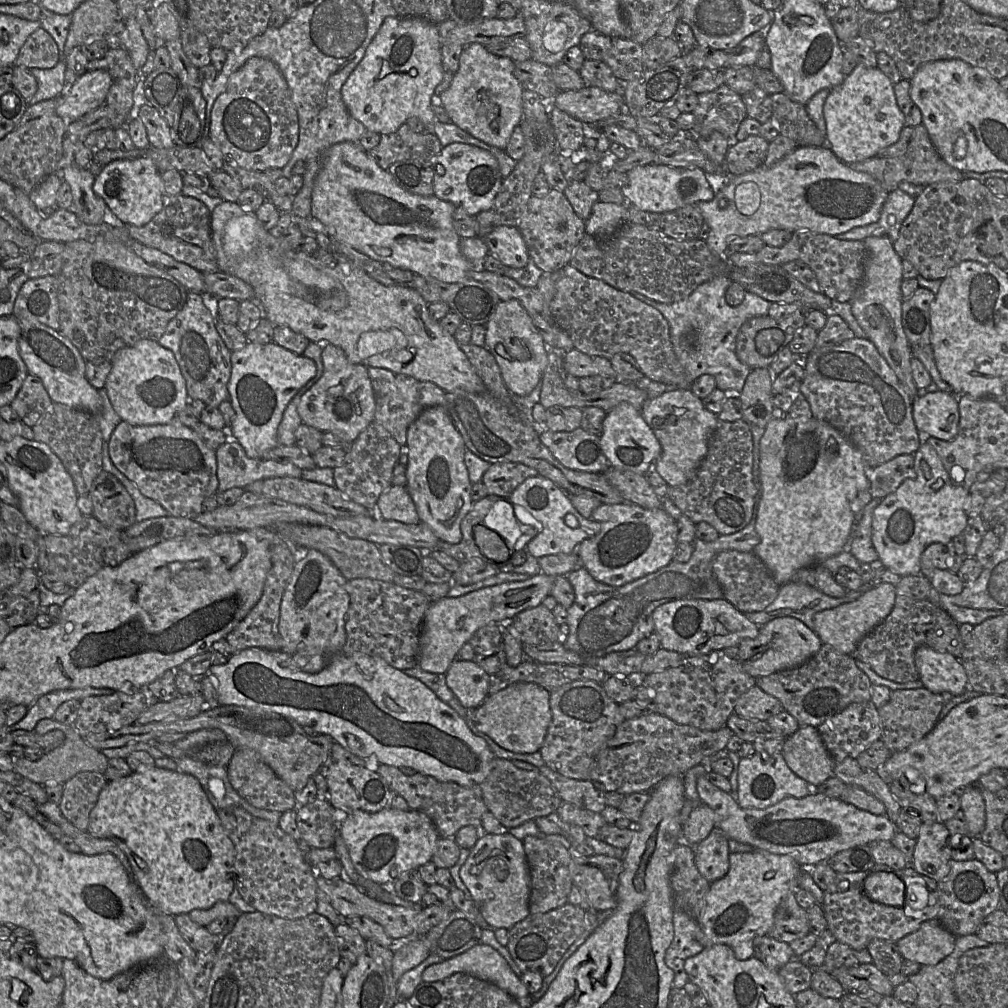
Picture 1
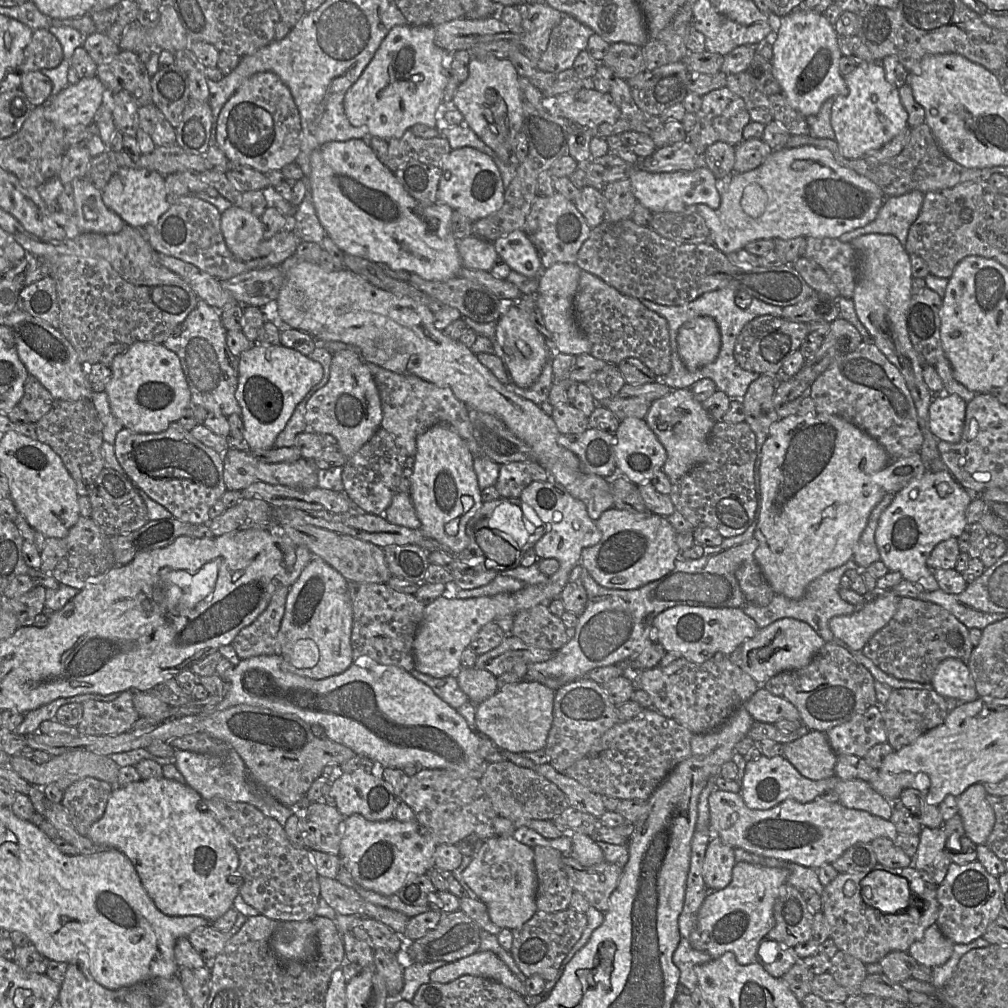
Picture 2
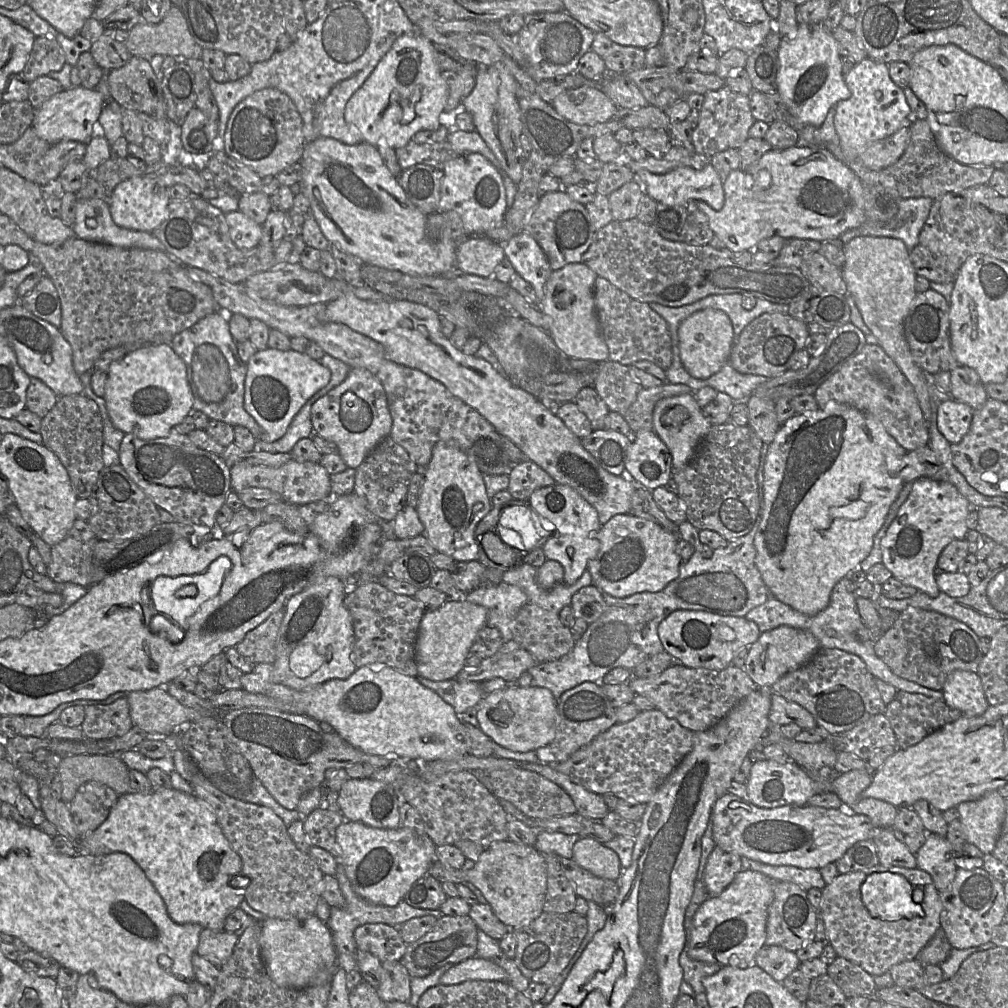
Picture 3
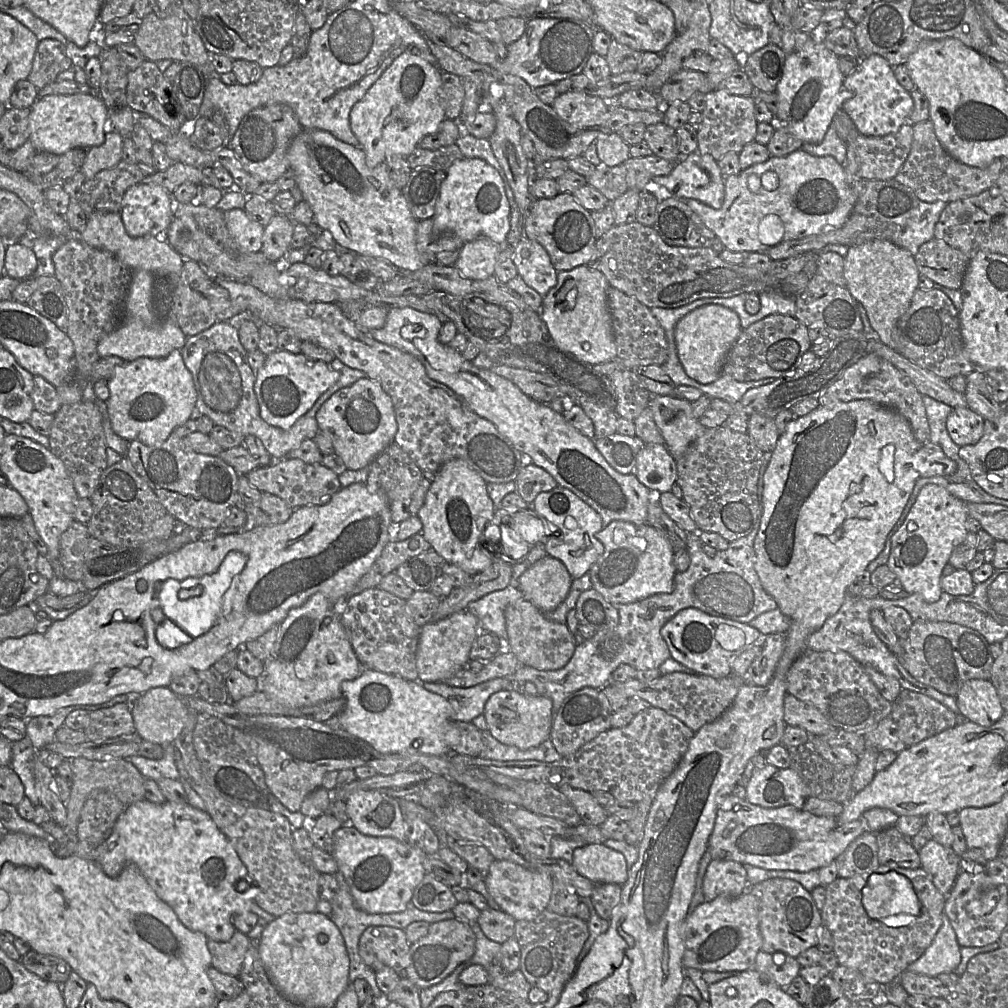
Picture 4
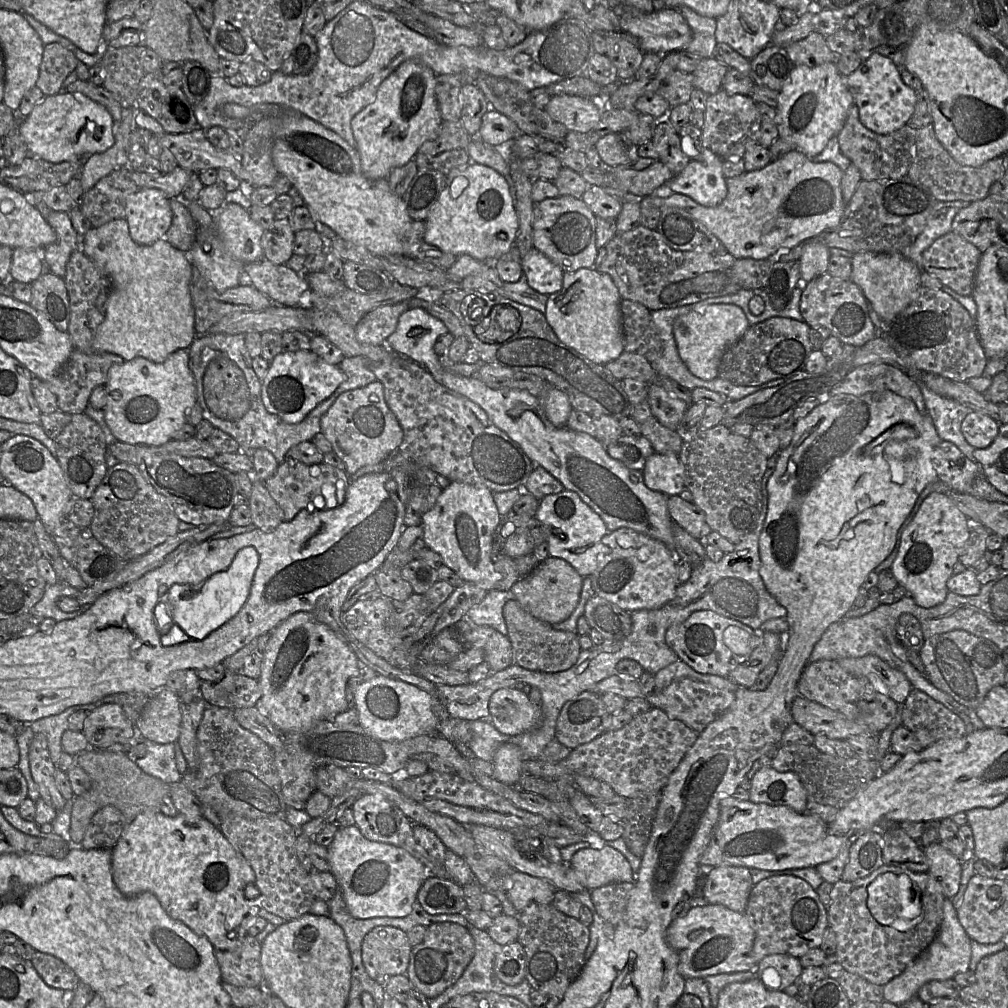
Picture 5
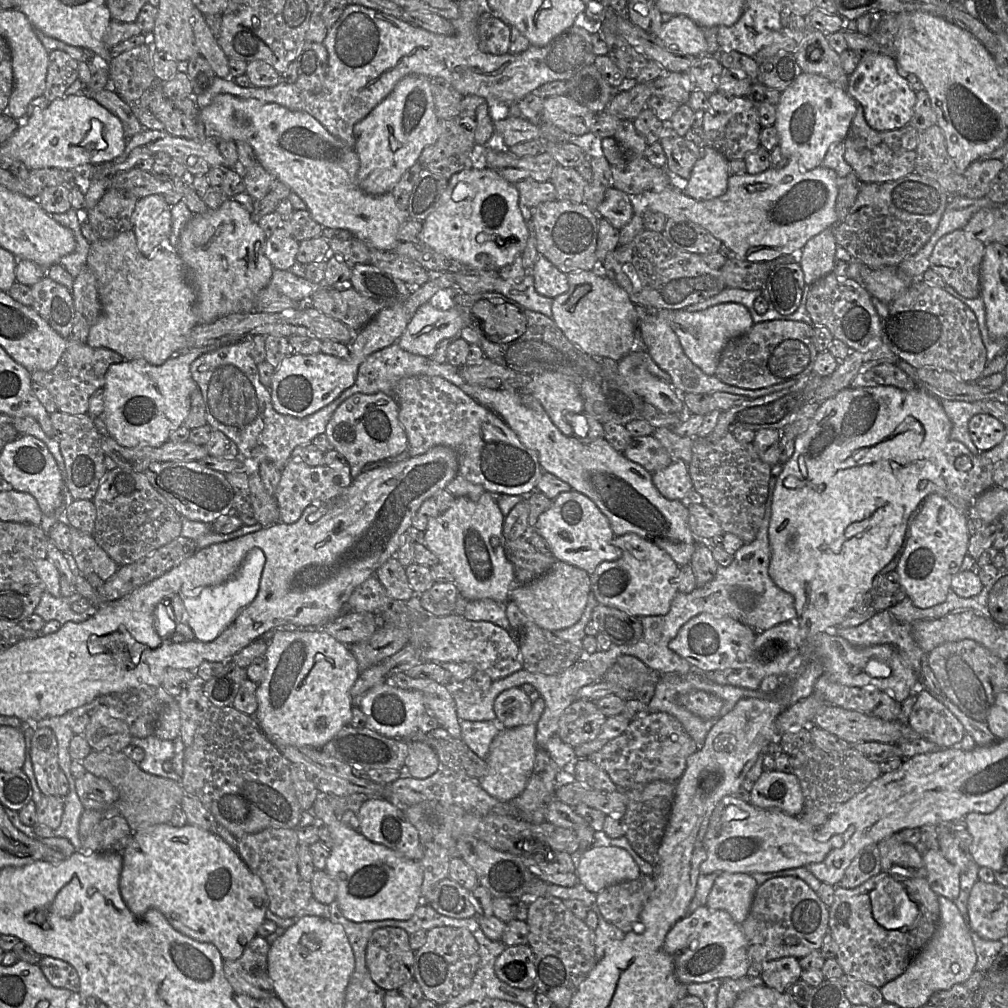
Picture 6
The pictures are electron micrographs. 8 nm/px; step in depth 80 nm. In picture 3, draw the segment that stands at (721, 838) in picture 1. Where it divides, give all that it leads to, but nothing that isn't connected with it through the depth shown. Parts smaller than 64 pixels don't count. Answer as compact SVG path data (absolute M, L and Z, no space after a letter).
M716 846L709 855L704 869L704 883L708 891L708 897L716 896L725 890L734 880L735 875L741 870L742 864L740 856L725 852Z

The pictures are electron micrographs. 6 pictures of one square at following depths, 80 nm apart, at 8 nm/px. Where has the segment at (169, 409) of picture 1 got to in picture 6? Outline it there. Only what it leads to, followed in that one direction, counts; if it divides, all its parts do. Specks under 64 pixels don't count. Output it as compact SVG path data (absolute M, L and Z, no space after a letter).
M224 336L210 340L204 347L184 350L161 365L152 365L143 359L111 364L105 377L104 410L100 416L108 436L125 447L159 447L164 444L171 432L183 425L190 412L191 395L198 388L190 371L191 363L203 353L233 344L242 338Z

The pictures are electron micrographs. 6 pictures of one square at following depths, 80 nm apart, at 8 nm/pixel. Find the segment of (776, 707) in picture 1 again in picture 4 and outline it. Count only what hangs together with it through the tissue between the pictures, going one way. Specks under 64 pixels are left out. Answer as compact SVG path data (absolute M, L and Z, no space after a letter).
M789 694L784 700L784 721L786 725L804 729L811 736L823 736L836 729L816 707Z

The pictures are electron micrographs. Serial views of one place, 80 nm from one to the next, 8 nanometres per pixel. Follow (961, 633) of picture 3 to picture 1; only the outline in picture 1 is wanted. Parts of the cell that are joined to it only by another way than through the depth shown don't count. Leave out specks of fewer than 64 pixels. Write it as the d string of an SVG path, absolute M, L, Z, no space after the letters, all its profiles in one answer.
M897 594L890 614L860 641L852 656L868 664L883 678L897 683L915 681L919 679L919 674L914 657L920 646L947 652L960 659L964 641L959 625L940 605L935 605L928 599L915 600Z

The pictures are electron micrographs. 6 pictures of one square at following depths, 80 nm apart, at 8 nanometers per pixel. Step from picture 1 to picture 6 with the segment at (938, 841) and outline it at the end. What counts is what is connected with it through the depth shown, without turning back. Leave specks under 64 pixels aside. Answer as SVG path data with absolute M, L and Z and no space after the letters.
M929 849L923 855L927 868L927 880L931 889L938 895L955 901L960 893L961 872L949 862L940 849Z

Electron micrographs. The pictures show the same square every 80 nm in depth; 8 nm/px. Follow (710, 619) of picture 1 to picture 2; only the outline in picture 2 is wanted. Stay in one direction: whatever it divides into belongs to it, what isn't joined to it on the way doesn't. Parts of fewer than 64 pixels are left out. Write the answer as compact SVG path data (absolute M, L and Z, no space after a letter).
M687 605L674 606L658 614L654 619L654 628L655 639L666 652L678 654L694 663L703 663L717 653L729 656L736 648L741 647L744 641L753 638L759 630L756 622L747 616L742 608L707 608Z

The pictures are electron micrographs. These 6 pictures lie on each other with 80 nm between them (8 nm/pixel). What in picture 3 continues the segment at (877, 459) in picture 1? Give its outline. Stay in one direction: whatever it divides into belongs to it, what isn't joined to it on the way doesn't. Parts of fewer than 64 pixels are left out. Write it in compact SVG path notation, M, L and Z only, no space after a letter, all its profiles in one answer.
M867 343L858 355L823 382L813 396L819 408L829 403L839 403L873 417L907 451L914 451L929 443L928 423L924 419L913 386L878 344Z

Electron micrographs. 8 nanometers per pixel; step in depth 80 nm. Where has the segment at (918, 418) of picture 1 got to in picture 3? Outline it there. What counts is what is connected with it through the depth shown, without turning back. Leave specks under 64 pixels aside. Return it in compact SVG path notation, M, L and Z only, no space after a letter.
M953 398L942 401L936 409L939 431L951 444L958 444L969 431L974 408Z

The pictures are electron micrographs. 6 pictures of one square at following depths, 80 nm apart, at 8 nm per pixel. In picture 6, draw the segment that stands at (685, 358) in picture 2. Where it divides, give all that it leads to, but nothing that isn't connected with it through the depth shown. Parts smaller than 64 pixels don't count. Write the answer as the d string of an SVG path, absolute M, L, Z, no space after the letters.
M721 303L695 312L685 309L646 309L649 314L657 315L670 325L678 336L686 356L710 376L716 374L720 355L728 341L748 332L754 325L749 310L740 303Z

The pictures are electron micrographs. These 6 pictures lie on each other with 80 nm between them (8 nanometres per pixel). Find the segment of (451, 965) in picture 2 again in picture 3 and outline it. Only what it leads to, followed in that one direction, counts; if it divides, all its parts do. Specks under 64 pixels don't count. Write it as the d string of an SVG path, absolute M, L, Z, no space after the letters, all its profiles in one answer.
M471 957L452 965L441 976L440 984L454 985L468 980L507 982L507 973L490 960Z

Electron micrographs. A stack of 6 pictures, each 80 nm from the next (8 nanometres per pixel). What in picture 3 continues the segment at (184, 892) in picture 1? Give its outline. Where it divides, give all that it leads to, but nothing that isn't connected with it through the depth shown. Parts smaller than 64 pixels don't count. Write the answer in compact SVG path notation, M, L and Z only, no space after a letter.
M159 789L148 794L143 793L127 793L118 797L115 805L112 807L107 819L93 832L81 838L81 852L78 854L88 855L106 855L113 852L121 852L130 856L144 871L147 878L153 884L155 890L162 898L168 916L178 924L196 923L203 928L214 931L223 932L224 924L227 916L235 909L239 908L242 901L245 900L245 885L242 885L243 878L236 879L241 874L242 861L240 856L232 849L230 843L222 832L217 822L217 818L213 810L200 798L194 794L185 794L176 789Z

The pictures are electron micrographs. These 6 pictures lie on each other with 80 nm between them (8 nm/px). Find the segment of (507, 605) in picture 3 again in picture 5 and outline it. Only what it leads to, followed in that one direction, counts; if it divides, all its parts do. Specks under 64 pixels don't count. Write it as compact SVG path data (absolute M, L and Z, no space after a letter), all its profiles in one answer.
M491 590L480 603L473 605L467 611L465 619L475 625L490 626L507 636L503 607L507 601L514 598L510 590Z

